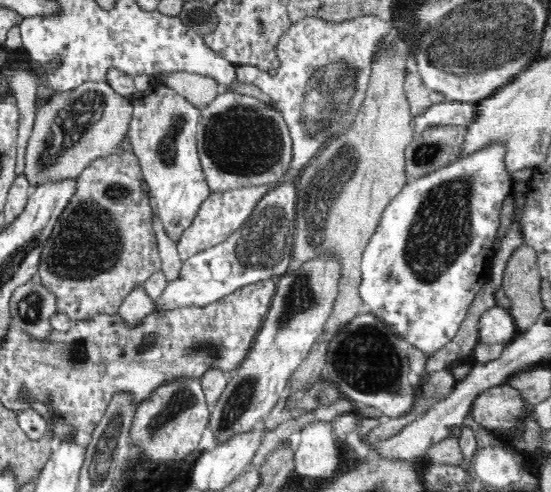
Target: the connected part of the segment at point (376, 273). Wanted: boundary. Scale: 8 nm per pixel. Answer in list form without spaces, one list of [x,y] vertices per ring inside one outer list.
[[[492,140],[447,167],[408,180],[385,208],[363,252],[359,284],[362,302],[371,307],[371,314],[414,345],[427,360],[457,335],[467,309],[491,273],[499,216],[512,187],[510,173],[506,170],[506,155],[506,140]]]

